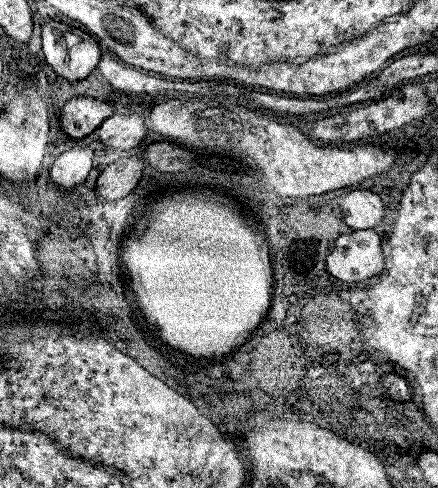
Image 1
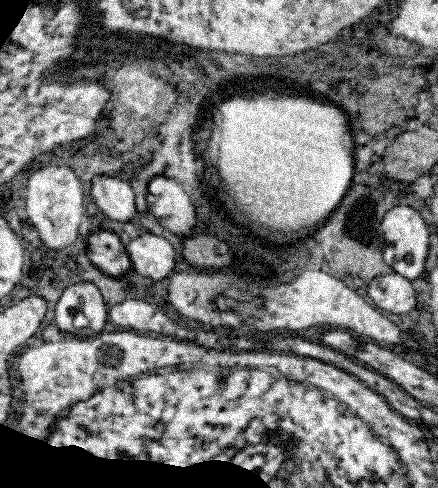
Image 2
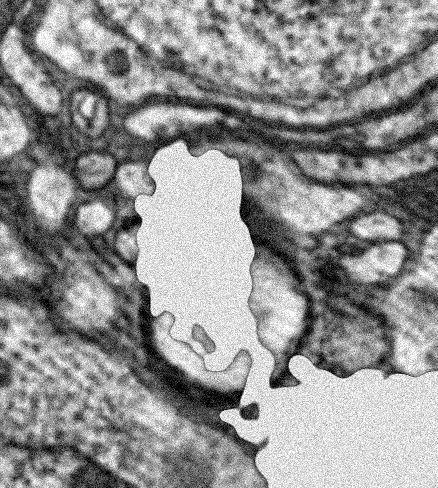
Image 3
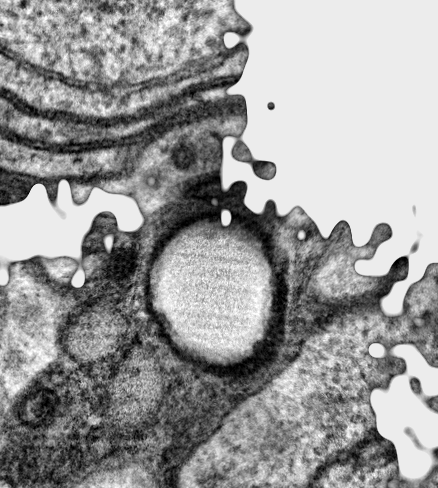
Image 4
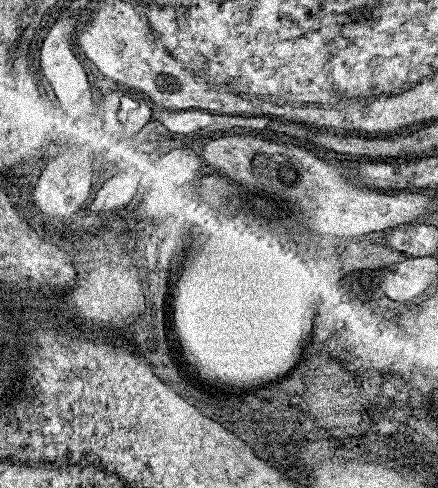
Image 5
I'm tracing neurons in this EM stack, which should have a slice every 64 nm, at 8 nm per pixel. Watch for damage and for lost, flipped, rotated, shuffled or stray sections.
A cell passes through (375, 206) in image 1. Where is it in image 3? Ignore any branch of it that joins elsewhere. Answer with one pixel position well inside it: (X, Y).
(371, 226)

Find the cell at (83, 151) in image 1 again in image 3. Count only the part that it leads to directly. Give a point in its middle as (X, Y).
(95, 219)

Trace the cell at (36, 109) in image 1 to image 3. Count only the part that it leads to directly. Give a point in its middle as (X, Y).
(50, 191)

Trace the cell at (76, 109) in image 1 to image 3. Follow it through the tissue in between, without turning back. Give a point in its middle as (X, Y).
(92, 170)

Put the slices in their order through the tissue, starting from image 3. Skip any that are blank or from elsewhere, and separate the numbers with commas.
3, 4, 5, 2, 1

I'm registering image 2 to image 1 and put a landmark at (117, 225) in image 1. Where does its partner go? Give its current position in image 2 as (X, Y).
(187, 163)

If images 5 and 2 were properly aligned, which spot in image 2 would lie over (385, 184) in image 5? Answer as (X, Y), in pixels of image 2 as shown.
(340, 332)

